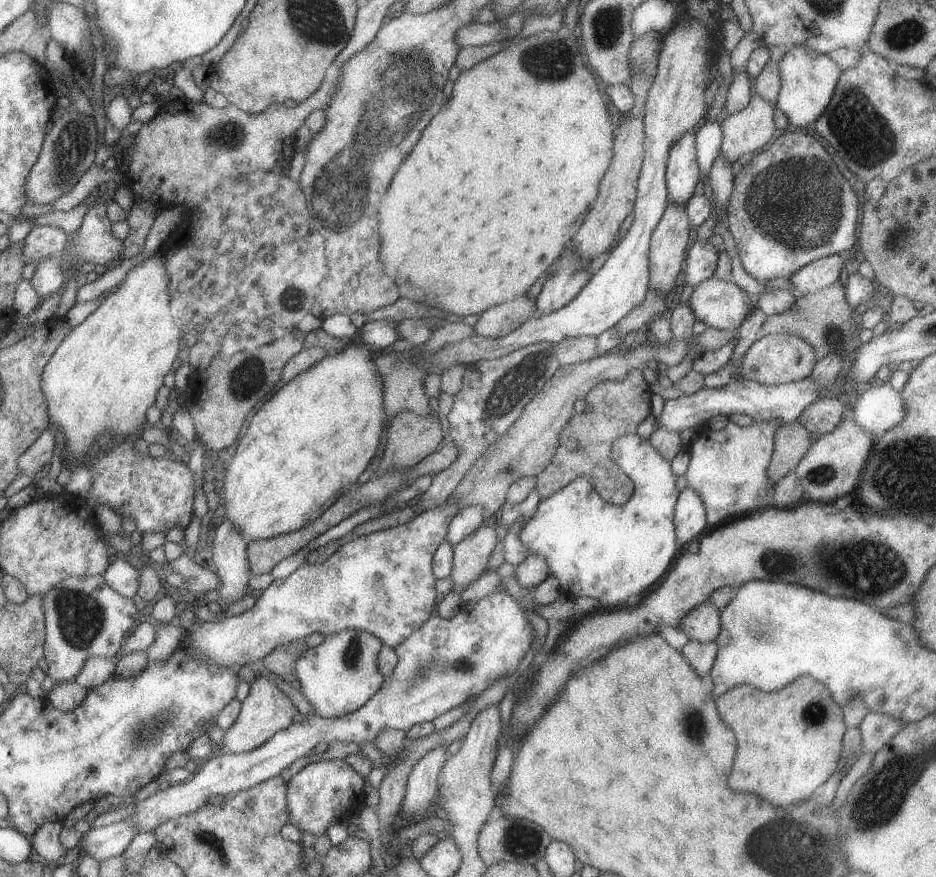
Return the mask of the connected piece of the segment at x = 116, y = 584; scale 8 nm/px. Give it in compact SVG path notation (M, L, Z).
M120 556L103 574L110 588L129 599L135 599L139 589L139 570L128 562L127 557Z

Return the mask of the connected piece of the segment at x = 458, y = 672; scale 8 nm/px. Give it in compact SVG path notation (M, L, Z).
M500 591L478 602L463 608L456 616L445 619L439 616L429 618L420 630L414 631L396 647L398 662L396 668L385 676L384 682L374 696L355 711L341 717L327 719L320 716L311 716L301 723L294 723L283 731L278 731L270 737L261 747L243 753L219 753L215 752L212 758L188 780L174 784L164 785L160 791L143 801L137 802L137 808L127 819L135 824L138 833L152 833L156 828L172 819L191 815L199 808L209 804L211 796L225 796L237 793L250 787L256 786L272 777L281 774L284 768L292 762L309 754L310 750L319 742L330 743L341 740L356 742L358 745L366 741L373 741L380 731L385 728L393 728L407 731L412 725L433 721L437 716L448 712L464 704L469 698L478 696L486 687L496 679L506 675L508 678L515 672L518 664L528 652L532 644L532 628L524 616L525 610L532 610L536 603L531 593L524 591L522 605L507 593Z

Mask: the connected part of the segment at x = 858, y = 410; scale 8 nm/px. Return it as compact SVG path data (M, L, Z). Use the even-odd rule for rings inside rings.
M873 381L853 398L852 419L876 439L902 422L906 407L901 393L885 382Z

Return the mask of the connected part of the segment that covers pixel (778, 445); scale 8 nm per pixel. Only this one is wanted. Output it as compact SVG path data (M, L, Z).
M798 419L780 423L775 428L775 449L768 467L773 488L785 474L797 470L798 463L813 443L810 433Z

